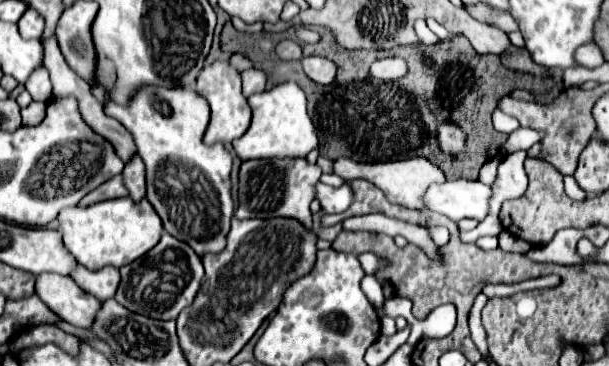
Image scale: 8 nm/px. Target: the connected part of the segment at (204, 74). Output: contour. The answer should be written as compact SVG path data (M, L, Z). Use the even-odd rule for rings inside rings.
M215 60L207 64L197 78L195 90L211 106L211 122L205 132L205 144L215 144L215 142L229 144L247 132L251 124L251 108L247 104L247 98L241 92L241 72L235 66L231 66L229 60Z

